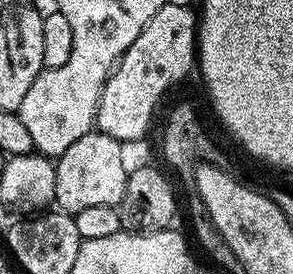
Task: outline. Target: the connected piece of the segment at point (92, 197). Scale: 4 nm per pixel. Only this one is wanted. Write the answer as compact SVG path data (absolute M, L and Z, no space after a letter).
M91 133L75 141L55 160L57 184L55 206L65 215L75 216L90 205L110 205L116 207L126 193L129 164L124 164L124 151L120 140Z

